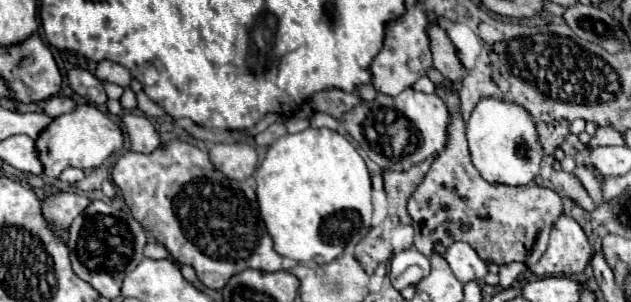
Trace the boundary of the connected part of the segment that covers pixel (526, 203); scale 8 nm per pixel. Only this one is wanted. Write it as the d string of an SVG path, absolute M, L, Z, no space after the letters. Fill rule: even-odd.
M436 88L436 94L448 104L452 124L448 128L448 144L440 150L438 158L430 166L426 178L408 200L408 212L414 220L414 246L424 256L440 254L452 246L452 242L468 242L484 262L498 266L508 262L536 264L548 248L548 236L556 218L564 214L562 198L538 184L504 186L488 184L474 168L466 144L466 124L458 108L458 92L450 88Z

